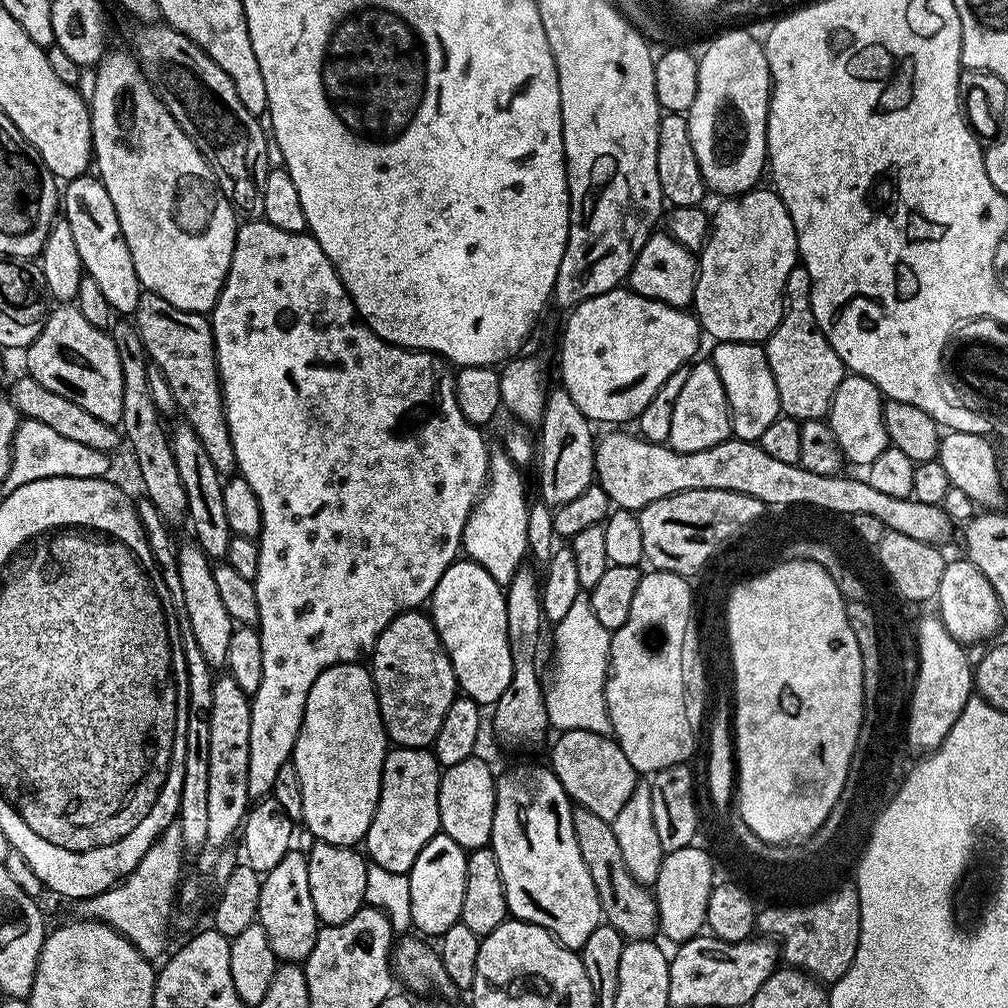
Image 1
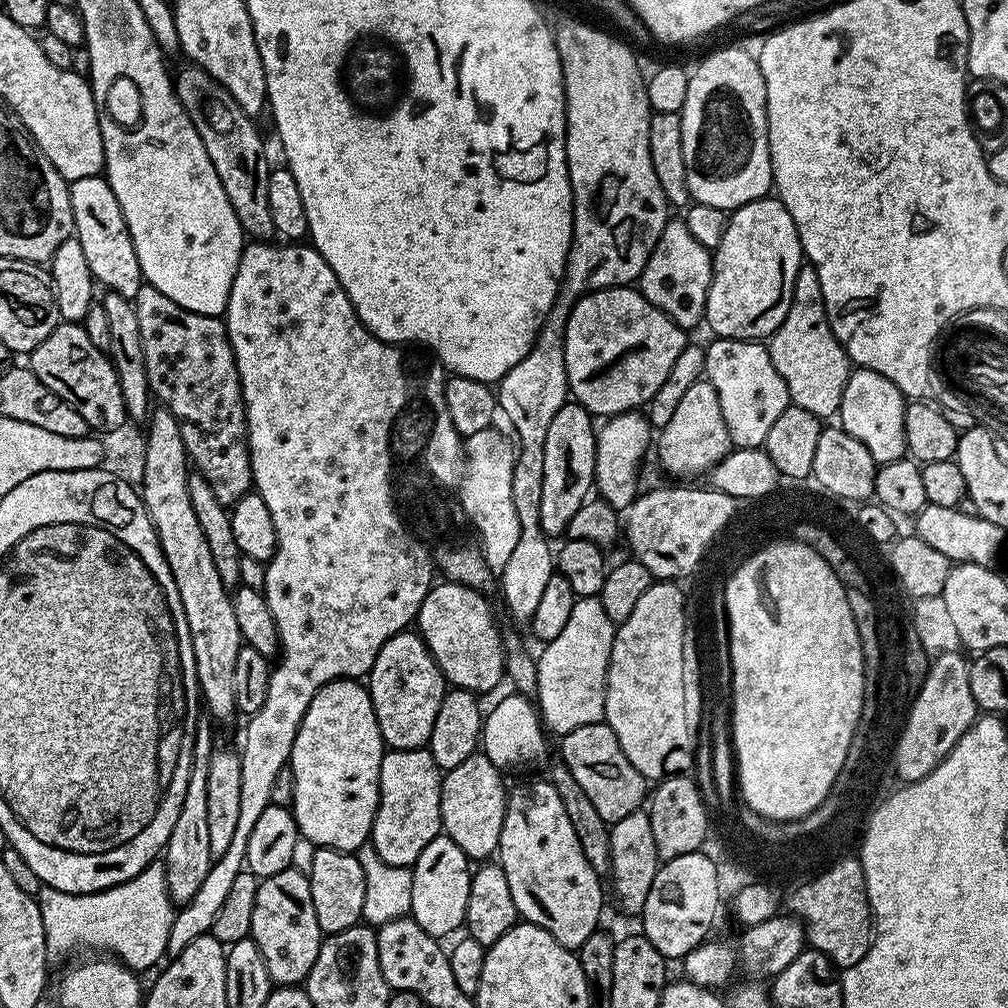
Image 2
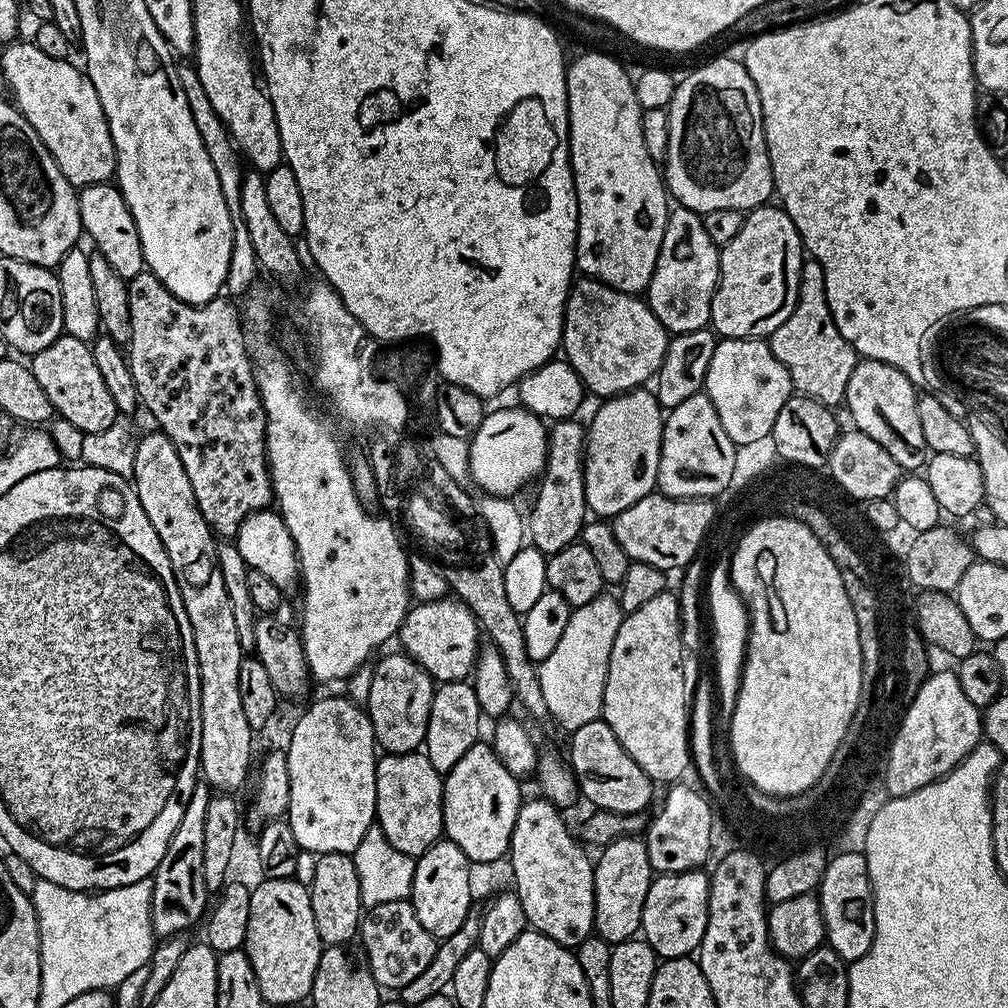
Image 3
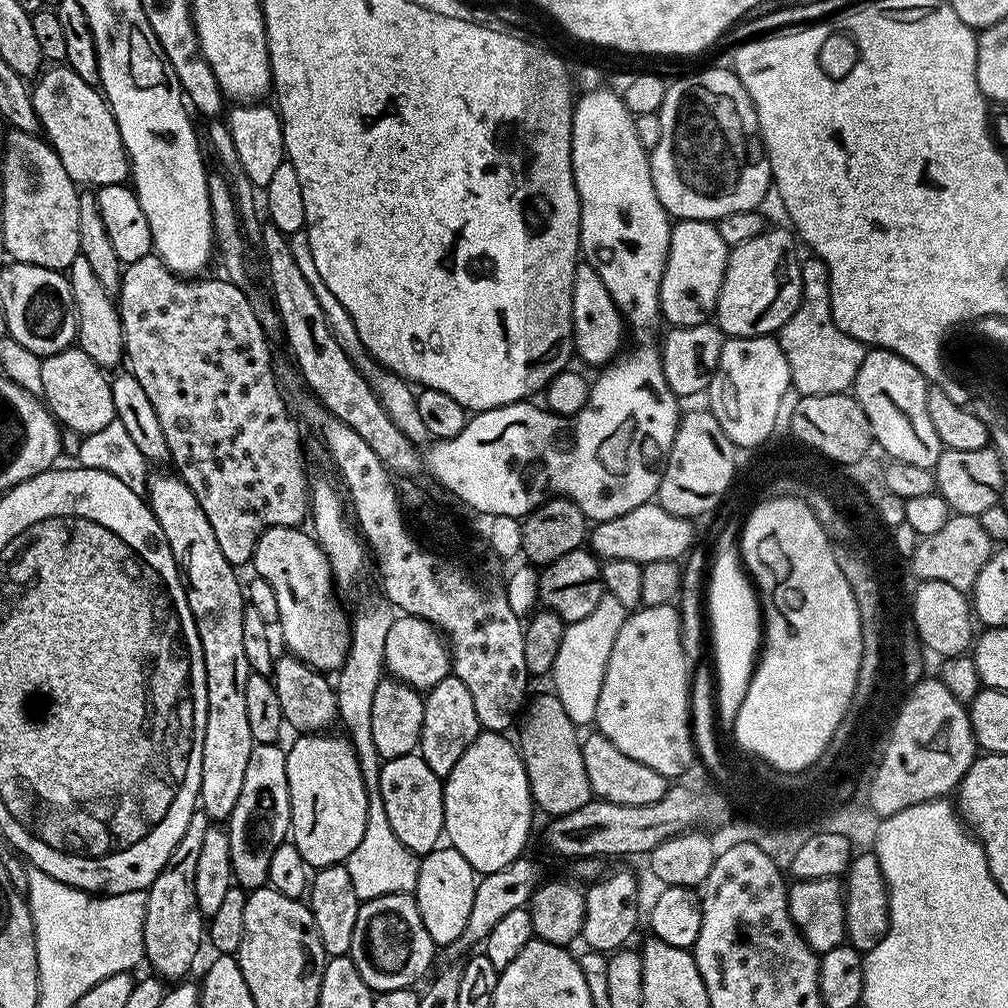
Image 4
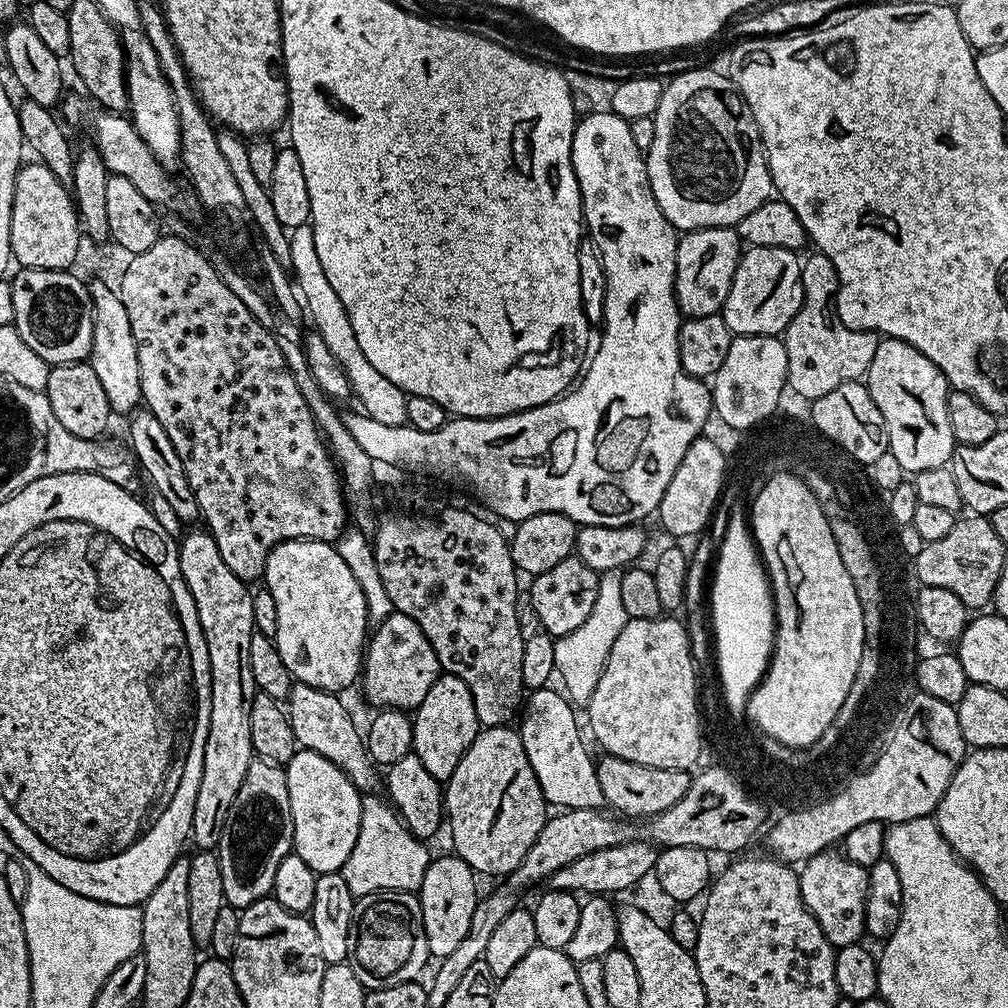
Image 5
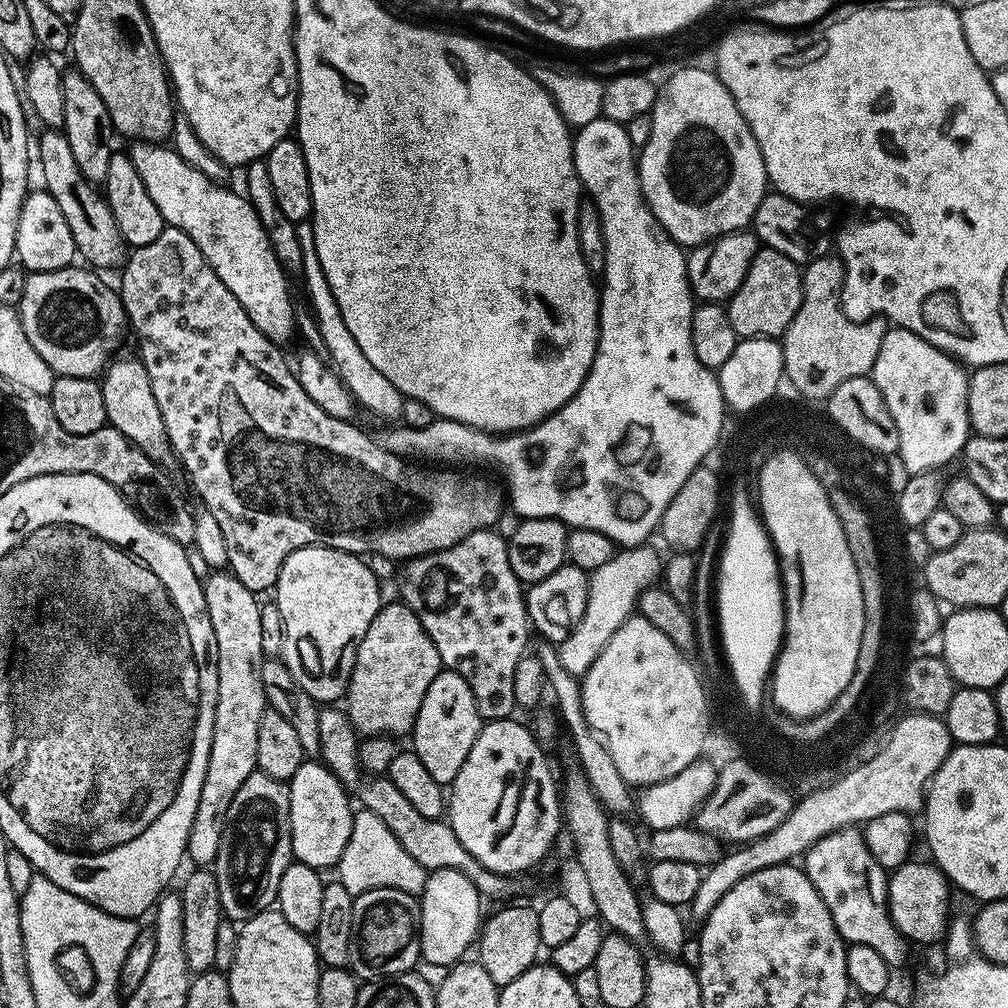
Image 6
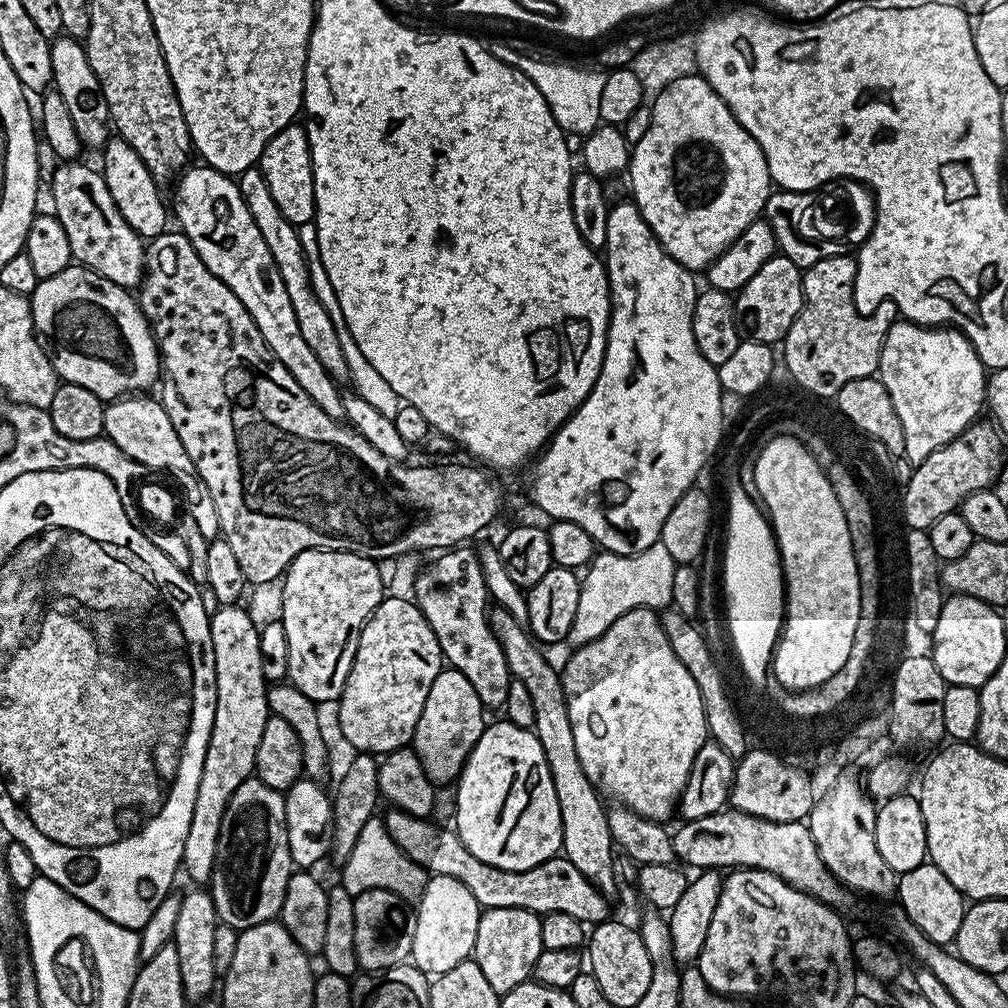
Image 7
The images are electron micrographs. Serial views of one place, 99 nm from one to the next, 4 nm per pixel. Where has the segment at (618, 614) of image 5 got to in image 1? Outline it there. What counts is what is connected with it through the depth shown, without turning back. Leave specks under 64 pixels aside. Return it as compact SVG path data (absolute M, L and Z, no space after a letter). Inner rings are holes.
M587 594L574 598L570 611L555 621L554 628L556 649L552 652L552 681L548 680L544 688L549 725L560 732L590 730L594 734L612 736L612 723L604 697L612 633L598 622Z

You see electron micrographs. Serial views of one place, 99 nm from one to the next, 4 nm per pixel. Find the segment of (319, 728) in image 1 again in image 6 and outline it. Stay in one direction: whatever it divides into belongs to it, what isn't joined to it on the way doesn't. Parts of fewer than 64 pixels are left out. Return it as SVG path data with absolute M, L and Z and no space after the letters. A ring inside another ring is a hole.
M305 762L288 784L288 797L293 857L317 870L335 869L350 842L354 815L354 804L344 785L324 763Z

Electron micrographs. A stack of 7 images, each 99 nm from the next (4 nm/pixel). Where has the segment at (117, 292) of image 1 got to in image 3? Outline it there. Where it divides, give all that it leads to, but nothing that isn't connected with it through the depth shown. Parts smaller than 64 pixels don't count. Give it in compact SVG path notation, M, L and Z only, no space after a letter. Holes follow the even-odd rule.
M109 182L106 184L91 184L90 186L86 186L85 188L79 189L78 192L80 198L80 226L85 237L89 236L90 239L93 240L95 251L100 252L102 254L102 258L106 258L106 262L110 262L110 266L114 266L114 271L120 275L123 280L133 280L135 276L138 275L139 272L145 271L146 265L144 263L144 255L142 254L142 242L138 238L138 226L134 226L134 218L130 214L130 210L126 206L126 202L124 201L124 196L120 192L119 187L115 183Z

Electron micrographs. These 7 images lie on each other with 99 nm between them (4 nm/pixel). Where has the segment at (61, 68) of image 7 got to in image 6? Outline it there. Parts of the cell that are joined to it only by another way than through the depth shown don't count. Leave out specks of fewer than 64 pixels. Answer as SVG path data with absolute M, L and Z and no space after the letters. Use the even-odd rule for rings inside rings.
M79 70L71 71L64 72L62 82L62 98L66 102L62 131L66 142L70 142L70 154L74 154L78 170L92 185L100 186L104 183L106 169L110 166L110 158L114 151L112 119L106 110L106 102L102 102L102 98L98 95L98 90L90 86L88 79Z

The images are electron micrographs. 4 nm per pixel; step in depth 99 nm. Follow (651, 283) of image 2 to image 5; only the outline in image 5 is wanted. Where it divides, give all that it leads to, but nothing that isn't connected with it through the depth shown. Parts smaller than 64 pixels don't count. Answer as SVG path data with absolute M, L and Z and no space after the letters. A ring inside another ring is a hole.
M735 227L699 228L677 239L676 301L685 317L715 316L723 309L741 255L742 241Z

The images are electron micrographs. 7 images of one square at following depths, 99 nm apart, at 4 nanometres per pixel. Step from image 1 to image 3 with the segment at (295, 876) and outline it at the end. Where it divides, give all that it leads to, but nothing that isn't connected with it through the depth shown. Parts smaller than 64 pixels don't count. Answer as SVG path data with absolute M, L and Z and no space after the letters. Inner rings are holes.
M289 878L287 880L269 880L261 879L260 885L255 885L250 894L250 922L246 925L246 938L242 951L250 958L250 966L254 966L254 978L258 978L258 990L262 994L265 1005L272 1004L300 1004L309 999L314 986L314 974L318 970L318 962L320 961L320 953L322 945L320 935L318 934L318 926L314 926L314 906L310 906L310 888L307 883L299 884L299 879Z

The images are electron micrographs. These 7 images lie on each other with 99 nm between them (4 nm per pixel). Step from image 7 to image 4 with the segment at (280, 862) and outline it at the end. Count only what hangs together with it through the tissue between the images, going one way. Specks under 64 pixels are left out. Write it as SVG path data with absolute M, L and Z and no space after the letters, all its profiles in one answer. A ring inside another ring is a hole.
M253 743L250 759L246 761L246 778L242 782L242 794L238 794L238 806L228 816L226 831L230 838L230 862L235 883L245 890L265 887L270 858L274 850L282 846L289 839L292 830L292 807L290 806L290 790L286 778L286 752L279 743Z

